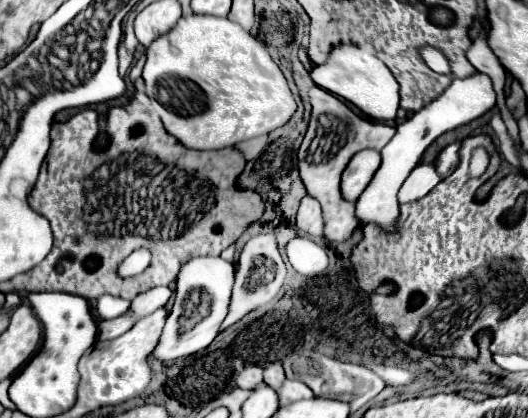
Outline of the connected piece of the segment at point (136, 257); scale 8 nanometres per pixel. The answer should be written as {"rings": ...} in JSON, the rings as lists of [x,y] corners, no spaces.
{"rings":[[[137,248],[135,252],[131,252],[131,256],[127,256],[123,260],[123,264],[119,266],[119,276],[127,278],[127,276],[135,276],[137,272],[143,272],[147,266],[149,266],[149,258],[151,258],[151,252],[147,248]]]}

